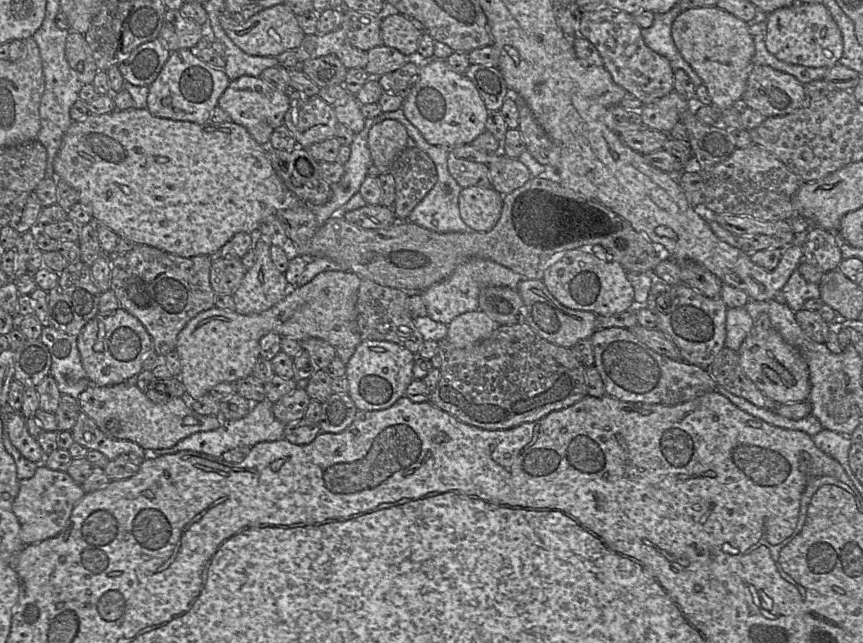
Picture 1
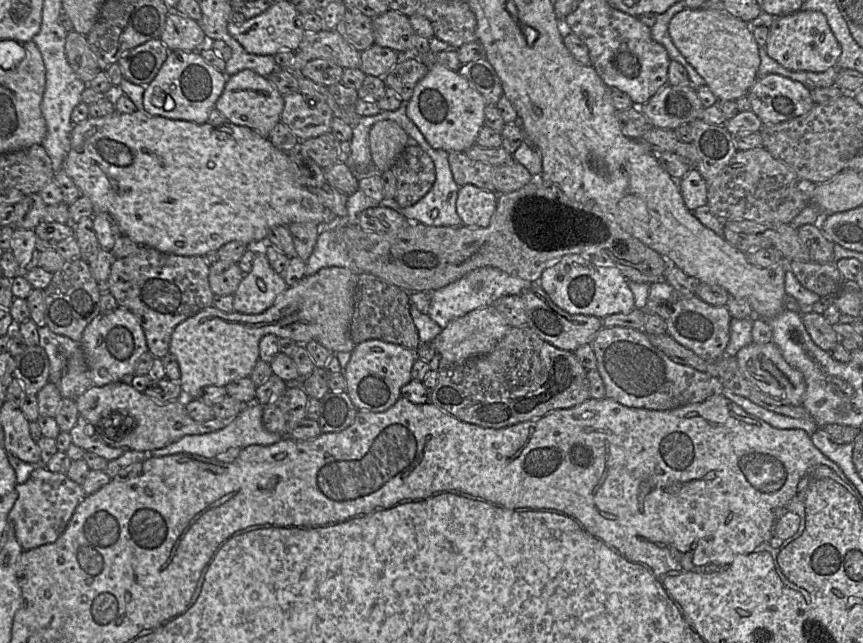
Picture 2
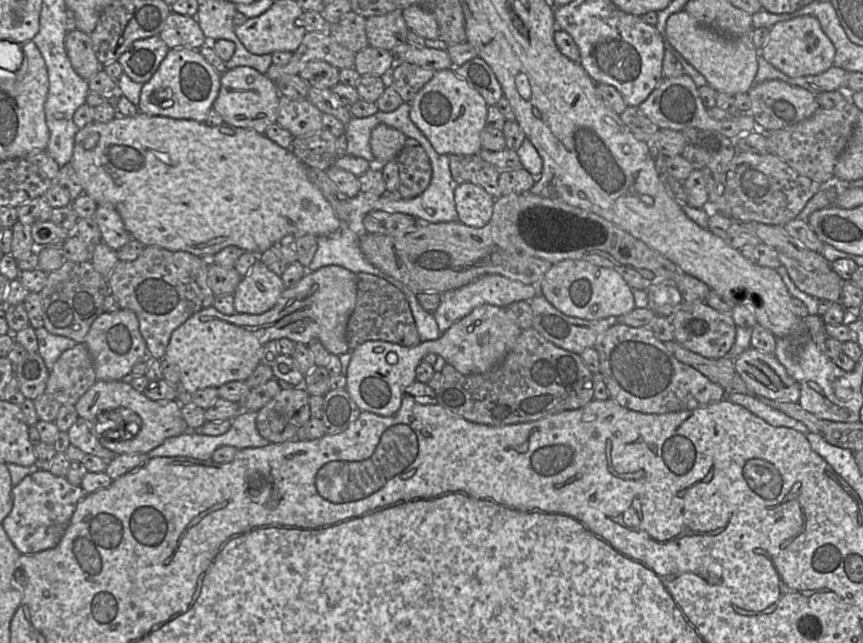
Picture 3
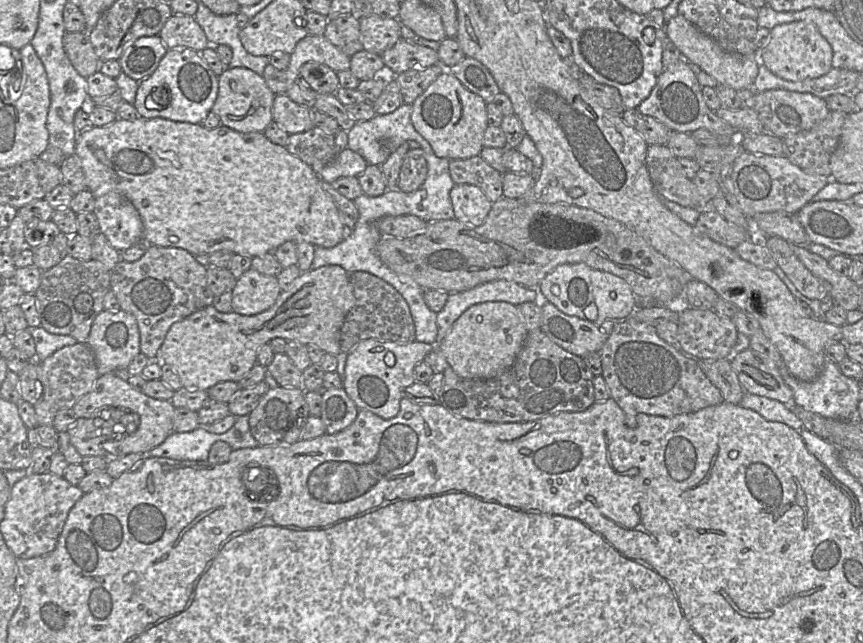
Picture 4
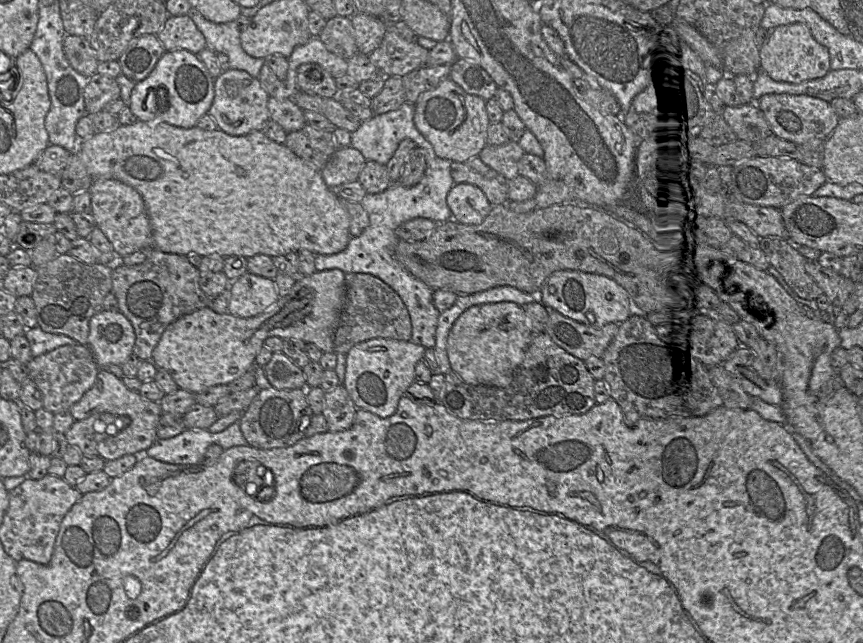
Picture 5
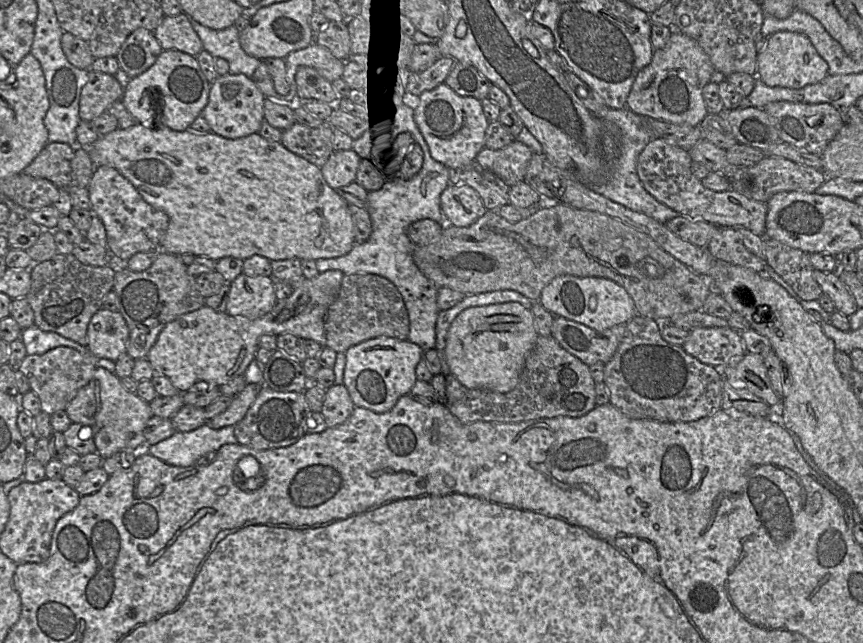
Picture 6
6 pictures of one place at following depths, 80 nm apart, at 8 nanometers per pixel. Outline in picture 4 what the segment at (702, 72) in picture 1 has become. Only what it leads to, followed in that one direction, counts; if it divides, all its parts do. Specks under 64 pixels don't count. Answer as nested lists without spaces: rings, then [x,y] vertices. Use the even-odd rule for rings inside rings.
[[[682,15],[672,17],[665,26],[666,36],[676,45],[682,55],[698,65],[719,84],[734,90],[751,88],[758,73],[758,64],[753,54],[738,54],[724,51],[711,37],[701,32]]]

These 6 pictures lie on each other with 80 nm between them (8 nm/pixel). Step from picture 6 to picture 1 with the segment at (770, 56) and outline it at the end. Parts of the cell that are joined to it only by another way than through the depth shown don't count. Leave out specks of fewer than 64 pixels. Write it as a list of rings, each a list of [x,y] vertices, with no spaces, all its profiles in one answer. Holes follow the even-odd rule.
[[[819,3],[792,4],[768,14],[765,44],[777,59],[806,67],[830,68],[843,54],[840,29],[829,10]]]

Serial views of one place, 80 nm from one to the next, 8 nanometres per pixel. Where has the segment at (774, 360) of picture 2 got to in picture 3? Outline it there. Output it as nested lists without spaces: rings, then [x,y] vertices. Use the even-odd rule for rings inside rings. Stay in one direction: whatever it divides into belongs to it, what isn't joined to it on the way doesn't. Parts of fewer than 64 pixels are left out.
[[[749,347],[733,360],[736,373],[750,394],[781,402],[797,402],[799,384],[788,374],[775,355]]]

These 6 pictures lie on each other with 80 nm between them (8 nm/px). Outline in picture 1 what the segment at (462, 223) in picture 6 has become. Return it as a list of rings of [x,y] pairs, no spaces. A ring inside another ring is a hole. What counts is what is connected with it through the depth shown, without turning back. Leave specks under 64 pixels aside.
[[[492,187],[463,188],[458,199],[462,220],[474,231],[492,230],[501,216],[503,196]]]

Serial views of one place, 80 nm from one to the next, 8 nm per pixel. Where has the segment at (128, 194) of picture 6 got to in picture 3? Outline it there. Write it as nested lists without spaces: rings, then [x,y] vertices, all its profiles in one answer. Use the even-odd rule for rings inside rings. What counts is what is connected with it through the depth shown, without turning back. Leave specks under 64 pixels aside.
[[[97,204],[94,219],[101,231],[102,242],[113,250],[118,251],[132,238],[113,205]]]

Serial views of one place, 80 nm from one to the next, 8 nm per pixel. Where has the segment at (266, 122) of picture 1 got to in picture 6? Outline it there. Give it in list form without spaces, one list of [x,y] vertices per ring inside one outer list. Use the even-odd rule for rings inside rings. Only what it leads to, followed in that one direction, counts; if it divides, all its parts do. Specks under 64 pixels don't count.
[[[244,74],[219,76],[210,87],[208,103],[202,116],[210,125],[211,131],[227,139],[238,139],[258,133],[264,121],[265,96],[253,80]]]

